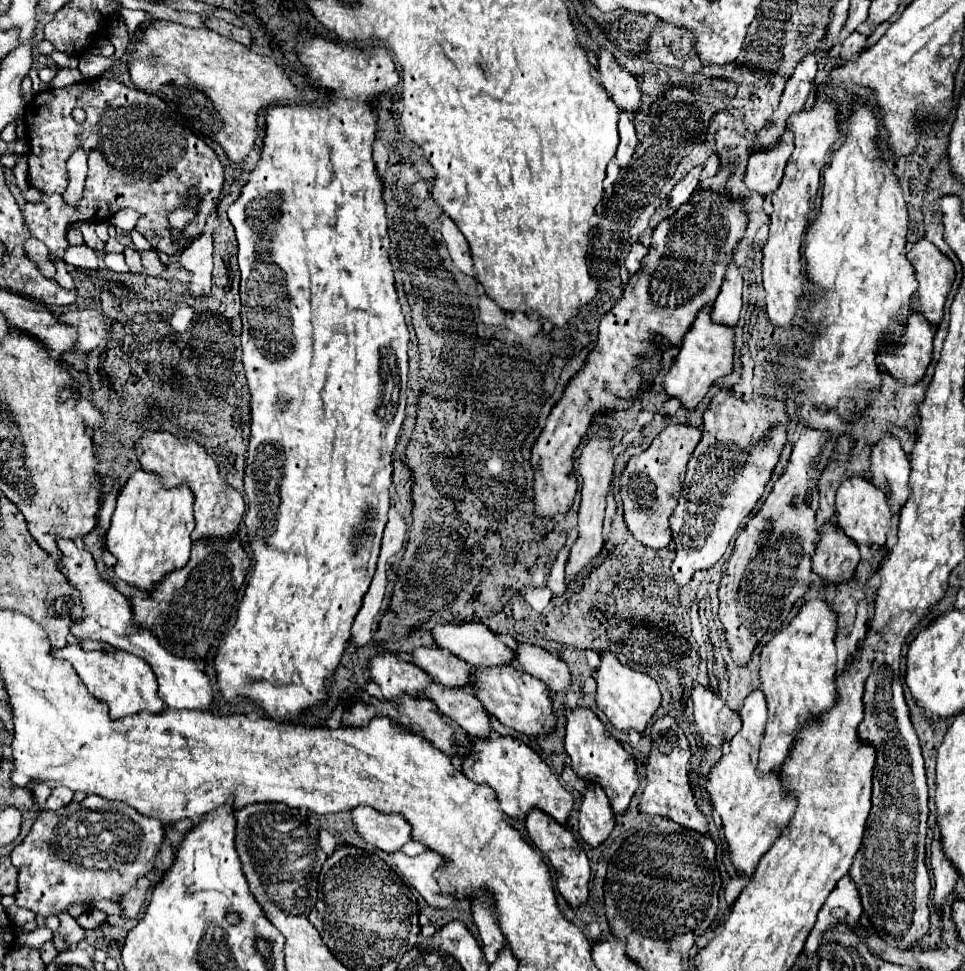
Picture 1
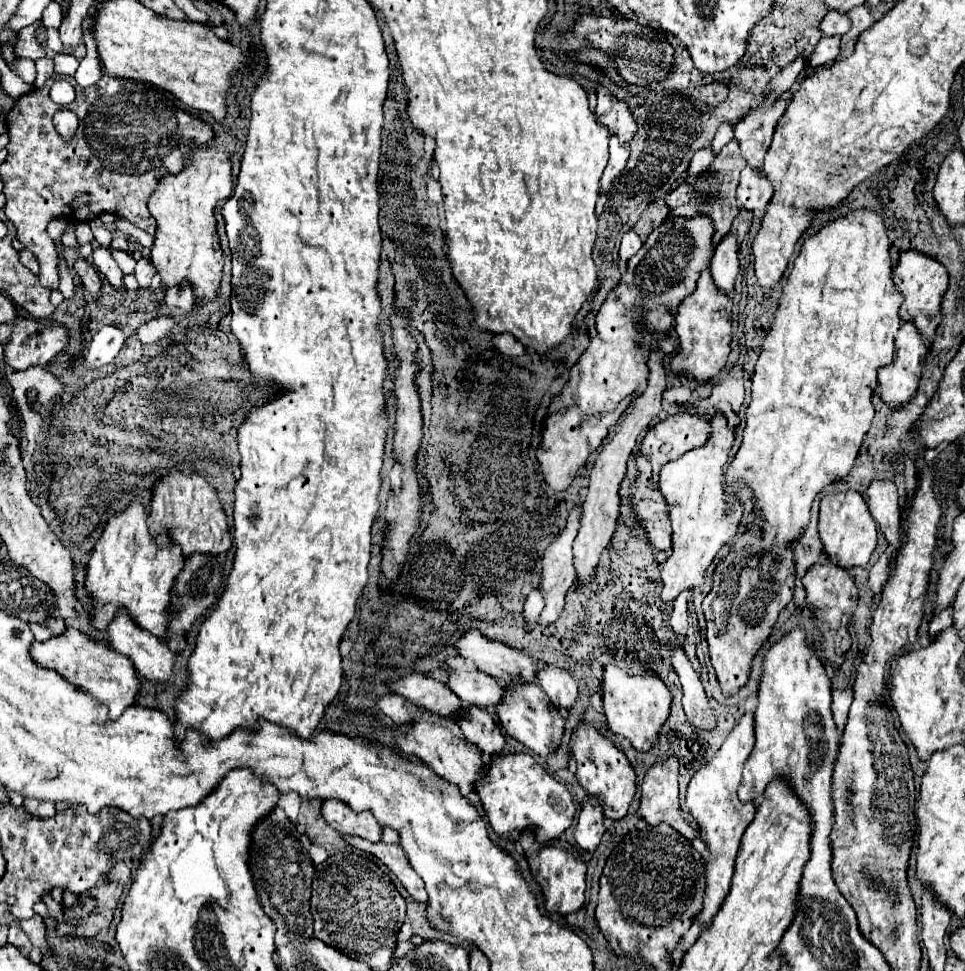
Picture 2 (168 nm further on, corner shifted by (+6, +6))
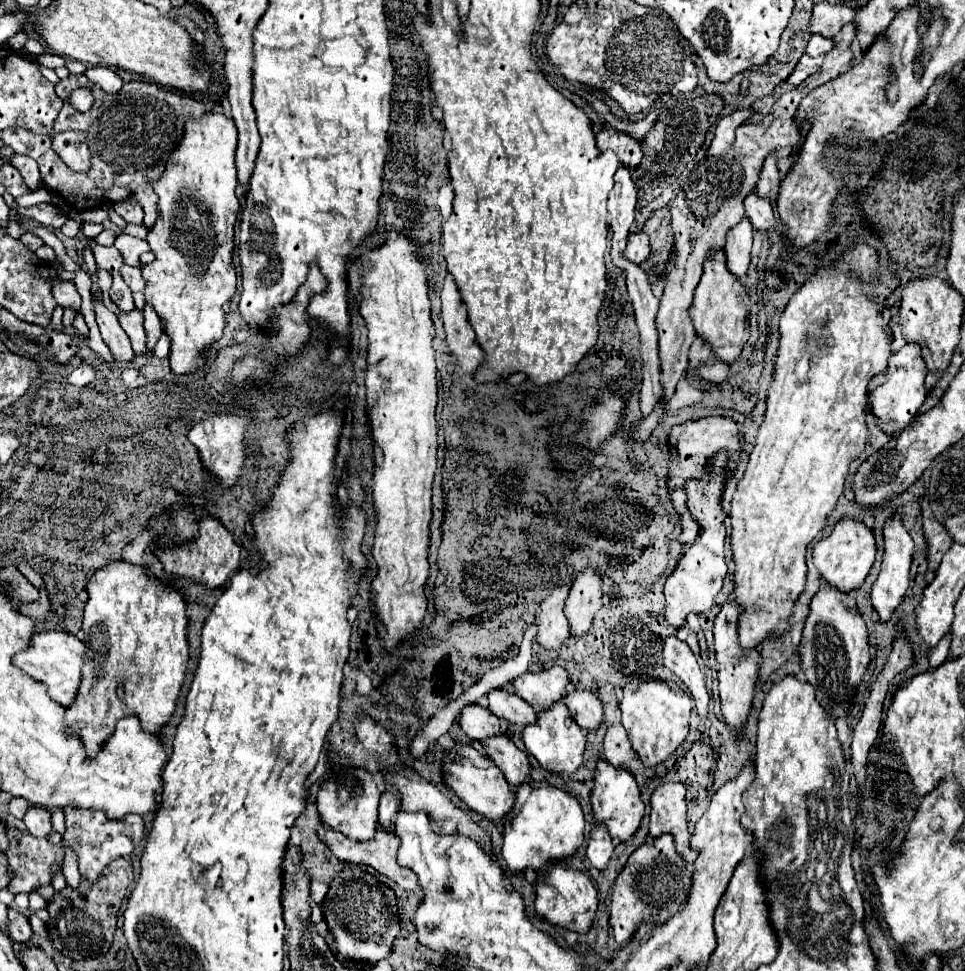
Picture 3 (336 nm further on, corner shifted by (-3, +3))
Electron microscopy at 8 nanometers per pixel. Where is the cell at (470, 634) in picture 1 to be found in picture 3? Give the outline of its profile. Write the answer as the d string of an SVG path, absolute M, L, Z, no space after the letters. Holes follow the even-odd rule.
M552 666L550 670L542 668L538 672L524 672L512 680L512 686L514 692L524 698L536 712L542 712L564 696L568 680L568 672L562 666Z

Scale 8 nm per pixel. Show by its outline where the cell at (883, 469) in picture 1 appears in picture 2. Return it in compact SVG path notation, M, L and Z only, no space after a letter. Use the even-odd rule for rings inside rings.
M889 479L873 481L867 491L867 503L869 503L871 517L879 525L883 537L887 539L889 545L893 545L893 553L891 553L891 563L893 563L901 547L901 541L899 541L901 507L899 507L899 495L897 495L895 483Z

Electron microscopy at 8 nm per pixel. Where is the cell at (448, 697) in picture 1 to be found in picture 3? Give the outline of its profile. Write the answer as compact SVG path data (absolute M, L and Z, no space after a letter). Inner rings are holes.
M496 734L492 738L482 740L482 748L486 756L504 772L512 790L518 788L522 782L530 780L528 754L514 746L514 742L506 734Z

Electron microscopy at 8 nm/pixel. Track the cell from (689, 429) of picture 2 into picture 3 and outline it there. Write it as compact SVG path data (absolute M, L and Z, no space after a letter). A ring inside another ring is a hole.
M708 416L708 418L700 418L700 420L688 420L682 424L676 424L668 436L668 452L670 452L670 474L668 474L668 490L672 496L672 504L680 516L680 524L682 524L682 532L678 542L688 548L698 532L700 526L696 524L696 520L692 518L692 514L686 508L686 494L684 494L684 482L688 478L702 478L702 466L708 462L708 458L712 458L718 450L726 450L728 452L728 470L736 470L738 458L732 456L732 450L738 446L738 426L732 418L724 418L724 416Z

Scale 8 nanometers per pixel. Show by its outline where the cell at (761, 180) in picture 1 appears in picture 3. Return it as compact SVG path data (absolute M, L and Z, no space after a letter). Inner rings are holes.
M754 190L752 196L748 194L748 198L744 200L744 208L746 208L746 216L754 228L768 230L770 226L774 226L774 210L770 204L770 198L760 198L758 192Z

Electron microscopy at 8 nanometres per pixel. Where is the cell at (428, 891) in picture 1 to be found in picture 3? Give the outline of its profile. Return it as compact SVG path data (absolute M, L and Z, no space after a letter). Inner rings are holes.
M378 826L378 832L376 832L376 838L370 840L370 842L356 842L356 840L350 840L348 836L332 830L332 828L318 828L318 834L320 838L330 846L332 854L340 860L348 860L348 862L354 862L354 864L368 864L372 866L374 870L378 870L380 874L388 876L390 880L394 880L398 886L406 888L406 890L414 890L418 892L420 890L420 884L416 882L416 876L412 874L412 870L404 870L404 866L398 864L396 856L398 856L398 848L400 848L400 842L398 842L398 836L396 834L388 834L384 828Z

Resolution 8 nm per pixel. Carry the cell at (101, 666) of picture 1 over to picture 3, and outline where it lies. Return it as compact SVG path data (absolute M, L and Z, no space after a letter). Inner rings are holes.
M36 632L32 636L32 646L24 652L18 652L12 662L24 670L30 678L44 682L48 686L50 696L60 702L62 706L70 706L72 698L76 698L76 690L80 688L80 678L82 678L82 666L84 666L84 654L86 646L82 640L78 640L74 634L68 632Z

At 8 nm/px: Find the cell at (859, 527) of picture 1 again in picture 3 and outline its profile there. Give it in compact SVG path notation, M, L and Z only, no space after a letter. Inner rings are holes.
M844 516L840 518L832 532L814 544L812 548L812 556L814 556L814 564L820 570L820 574L826 578L828 584L848 592L854 588L860 588L864 578L868 576L874 558L876 558L876 538L874 538L874 530L870 530L864 520L854 518L854 516Z

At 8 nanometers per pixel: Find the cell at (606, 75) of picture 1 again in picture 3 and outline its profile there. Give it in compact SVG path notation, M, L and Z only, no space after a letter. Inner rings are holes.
M602 126L596 140L598 140L600 150L606 150L606 148L614 150L618 154L618 158L622 160L622 164L626 164L630 168L638 166L642 160L642 144L636 138L632 138L630 134L618 132L612 126Z

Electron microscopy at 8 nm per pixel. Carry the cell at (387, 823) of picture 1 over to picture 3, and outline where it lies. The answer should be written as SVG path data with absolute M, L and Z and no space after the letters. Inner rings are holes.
M362 768L352 770L352 778L360 778L360 782L362 782L362 794L360 796L354 796L348 802L340 802L336 796L336 784L330 780L330 782L324 782L320 786L316 806L318 806L318 812L322 816L322 822L328 824L332 830L346 834L352 840L362 840L362 842L372 840L376 836L376 826L378 826L378 800L380 800L378 782L374 780L372 774L368 774Z

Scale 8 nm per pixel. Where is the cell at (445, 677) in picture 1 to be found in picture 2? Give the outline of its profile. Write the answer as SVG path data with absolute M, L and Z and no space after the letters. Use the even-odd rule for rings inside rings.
M453 671L449 675L449 689L457 693L465 707L481 709L497 707L505 695L505 689L481 671Z

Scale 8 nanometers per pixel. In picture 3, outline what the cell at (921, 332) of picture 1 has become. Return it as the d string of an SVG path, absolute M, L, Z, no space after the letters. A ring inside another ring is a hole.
M906 344L902 346L898 352L894 352L888 360L888 368L880 374L876 374L870 382L870 408L872 414L876 414L878 424L884 432L898 436L918 414L920 406L926 400L926 374L928 368L924 366L924 360L916 360L920 356L920 346L914 344Z

